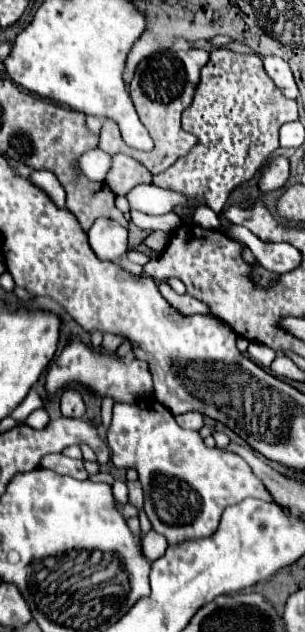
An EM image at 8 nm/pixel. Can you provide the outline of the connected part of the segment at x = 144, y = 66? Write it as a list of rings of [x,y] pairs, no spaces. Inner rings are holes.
[[[204,49],[166,51],[166,53],[152,55],[148,59],[142,59],[138,63],[134,79],[130,83],[130,97],[134,101],[134,107],[136,107],[144,127],[150,131],[150,137],[154,139],[154,151],[142,153],[142,151],[126,147],[124,141],[120,139],[120,131],[116,129],[116,123],[112,123],[112,121],[104,121],[104,125],[102,125],[102,133],[100,133],[102,151],[106,151],[108,155],[126,153],[126,155],[138,159],[144,167],[148,167],[148,171],[152,175],[166,171],[170,165],[176,163],[176,159],[186,155],[194,147],[196,137],[192,137],[190,133],[180,129],[180,115],[192,103],[192,95],[194,95],[194,89],[200,79],[200,69],[206,65],[206,61],[208,61],[208,53]]]

